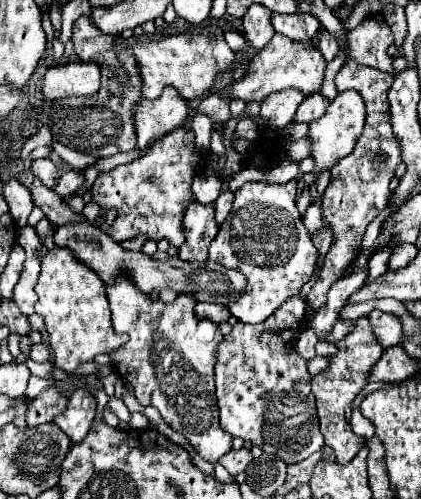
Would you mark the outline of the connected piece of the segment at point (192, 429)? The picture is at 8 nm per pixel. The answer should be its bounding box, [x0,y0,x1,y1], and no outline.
[105,275,231,463]

